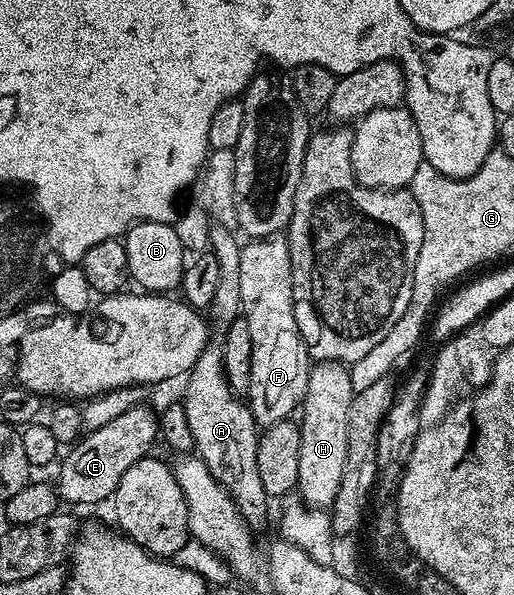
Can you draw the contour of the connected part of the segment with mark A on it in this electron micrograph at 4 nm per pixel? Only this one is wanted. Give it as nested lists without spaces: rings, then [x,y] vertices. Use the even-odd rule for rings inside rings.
[[[210,344],[195,360],[189,369],[185,382],[185,399],[183,405],[187,412],[187,424],[191,424],[193,450],[196,457],[207,464],[207,468],[215,480],[235,500],[237,510],[241,513],[250,527],[257,525],[269,514],[271,499],[263,488],[263,480],[259,477],[257,463],[257,440],[259,427],[253,419],[253,413],[248,405],[241,402],[238,395],[229,387],[223,364],[221,346]]]

